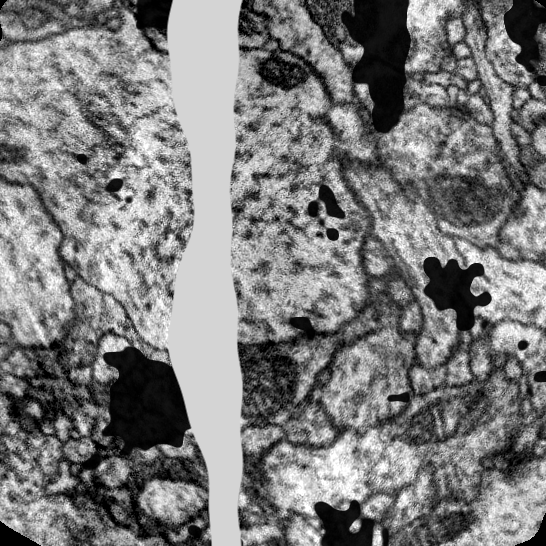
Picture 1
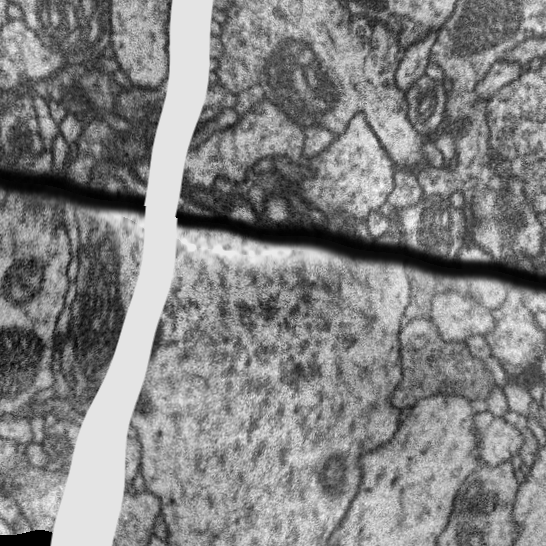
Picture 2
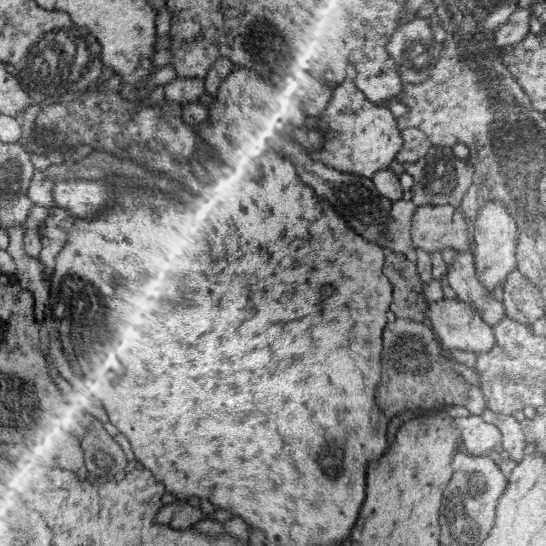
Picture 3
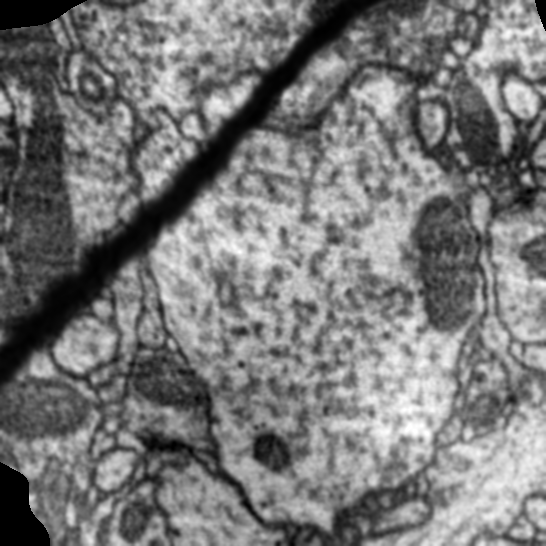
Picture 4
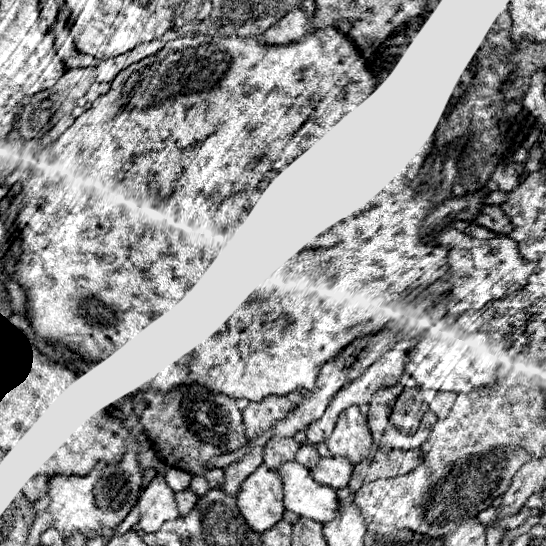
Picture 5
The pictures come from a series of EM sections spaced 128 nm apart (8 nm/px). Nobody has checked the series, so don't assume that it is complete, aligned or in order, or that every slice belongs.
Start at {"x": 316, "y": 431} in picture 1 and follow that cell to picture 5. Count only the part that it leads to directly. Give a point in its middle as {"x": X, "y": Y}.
{"x": 441, "y": 403}

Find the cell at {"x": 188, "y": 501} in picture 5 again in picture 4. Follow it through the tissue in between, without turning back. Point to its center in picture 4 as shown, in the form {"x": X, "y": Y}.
{"x": 102, "y": 443}

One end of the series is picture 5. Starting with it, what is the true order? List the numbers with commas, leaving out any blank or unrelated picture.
5, 4, 3, 2, 1

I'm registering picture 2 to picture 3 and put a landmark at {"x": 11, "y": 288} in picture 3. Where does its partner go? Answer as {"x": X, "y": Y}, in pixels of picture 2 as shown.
{"x": 51, "y": 221}

